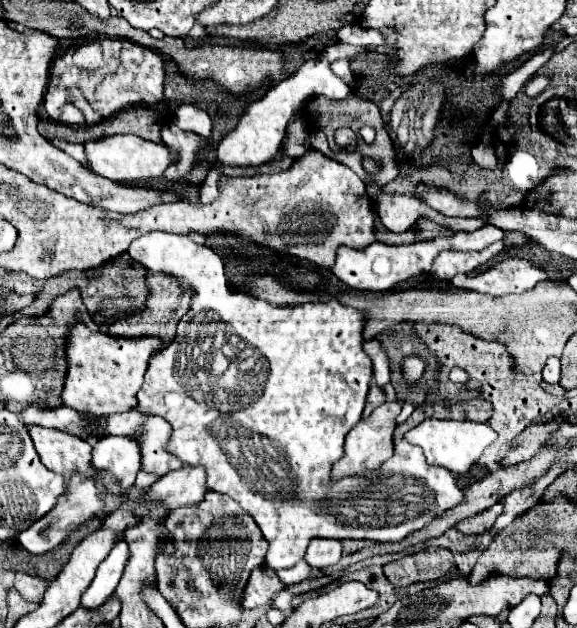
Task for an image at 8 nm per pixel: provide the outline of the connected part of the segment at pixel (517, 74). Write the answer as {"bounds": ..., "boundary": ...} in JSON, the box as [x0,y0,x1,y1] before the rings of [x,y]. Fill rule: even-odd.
{"bounds":[500,48,552,100],"boundary":[[[552,48],[548,50],[542,50],[538,54],[534,54],[528,62],[524,62],[520,68],[516,68],[514,72],[510,72],[508,76],[502,78],[502,88],[500,88],[500,94],[504,100],[512,100],[516,96],[516,92],[536,74],[536,70],[552,56]]]}

